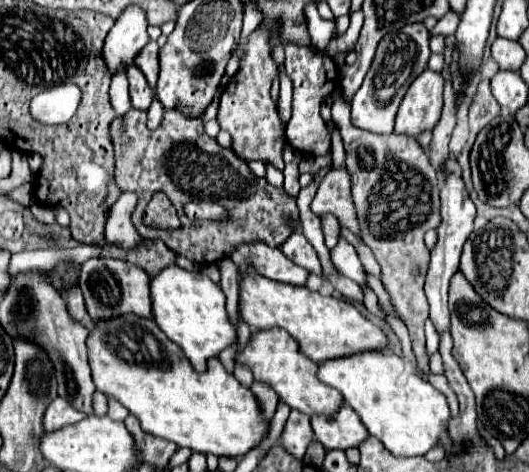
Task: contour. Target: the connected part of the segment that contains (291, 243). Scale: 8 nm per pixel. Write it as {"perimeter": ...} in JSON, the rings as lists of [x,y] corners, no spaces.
{"perimeter":[[[293,232],[283,244],[281,250],[287,258],[291,258],[295,264],[307,268],[307,272],[321,272],[321,262],[315,252],[315,248],[307,242],[303,232]]]}

